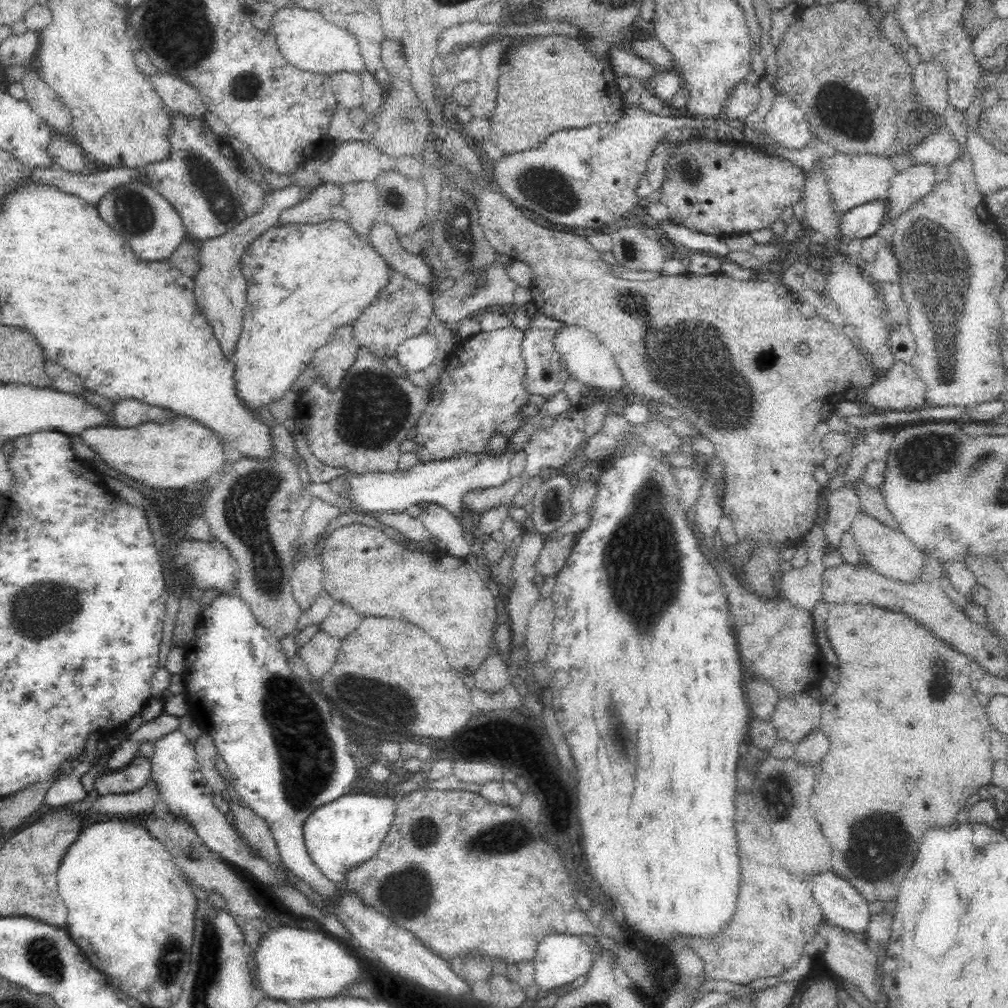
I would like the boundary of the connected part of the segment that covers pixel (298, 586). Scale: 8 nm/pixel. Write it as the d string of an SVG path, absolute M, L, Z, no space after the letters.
M319 556L302 557L295 564L291 587L302 611L307 611L323 589L323 566Z

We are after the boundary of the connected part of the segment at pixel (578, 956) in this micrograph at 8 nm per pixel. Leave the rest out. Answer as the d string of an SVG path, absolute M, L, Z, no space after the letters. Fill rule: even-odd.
M552 934L546 936L540 944L533 958L536 969L535 983L540 987L541 992L552 992L575 982L578 978L587 975L592 970L596 955L588 944L584 943L578 935L572 934Z

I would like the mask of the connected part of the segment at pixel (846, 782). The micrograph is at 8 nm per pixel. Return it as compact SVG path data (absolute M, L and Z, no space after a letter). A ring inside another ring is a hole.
M842 602L829 607L824 627L830 646L838 658L840 674L838 682L834 684L835 693L821 704L821 728L830 739L831 745L828 752L814 768L816 784L814 784L814 792L810 796L810 808L812 808L814 818L818 820L824 836L830 842L834 872L844 880L851 880L852 886L868 902L893 900L896 898L899 886L910 870L916 854L918 854L918 844L920 844L924 832L932 826L950 826L952 822L955 822L958 811L965 806L966 800L982 786L990 785L993 773L990 740L992 726L985 708L976 698L975 689L970 684L970 658L946 644L923 624L917 620L914 621L907 614L868 604Z

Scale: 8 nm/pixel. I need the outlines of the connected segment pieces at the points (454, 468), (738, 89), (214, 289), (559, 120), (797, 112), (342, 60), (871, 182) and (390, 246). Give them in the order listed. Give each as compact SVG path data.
M564 390L554 392L550 396L544 396L544 402L538 405L536 415L524 418L520 422L521 426L512 437L508 437L506 451L500 456L489 453L489 450L477 454L463 453L447 460L418 462L406 472L396 470L392 473L348 476L347 484L351 486L349 499L365 513L405 513L408 506L426 502L442 506L458 517L463 512L466 494L502 486L510 480L511 461L519 452L524 452L530 446L532 436L543 429L541 424L543 418L552 417L554 419L559 414L565 413L571 406L570 399Z
M744 80L734 84L729 91L721 116L726 120L743 121L748 114L752 114L761 100L758 85L750 85Z
M296 185L272 190L266 195L263 207L257 215L246 217L238 226L220 237L202 242L199 249L199 265L201 267L193 279L195 282L194 294L202 316L206 322L210 323L214 338L220 345L220 351L228 361L234 357L243 329L244 307L246 306L247 284L240 270L240 258L252 241L278 224L284 210L302 201L300 194L302 194L300 187L296 187Z
M548 34L548 35L538 35L520 38L519 43L514 46L515 49L507 49L502 55L502 60L500 60L500 68L498 75L498 88L497 88L497 98L496 106L492 110L492 114L488 116L488 121L490 121L490 130L488 140L494 146L497 146L504 153L514 154L514 152L520 152L521 150L534 149L543 144L544 140L554 132L562 129L577 129L582 127L587 127L599 123L615 123L621 119L623 115L625 103L623 101L623 94L620 93L617 87L618 77L613 73L613 68L609 63L609 57L607 56L595 56L593 52L589 49L589 41L586 36L578 35L570 37L568 35L560 34Z
M787 95L777 96L764 118L765 130L786 148L802 148L814 139L810 134L808 114Z
M296 4L279 9L274 14L272 31L286 61L304 72L333 75L342 71L359 73L365 69L356 37L327 22L316 11L304 10Z
M838 153L832 157L823 157L821 168L827 176L834 210L842 213L848 212L855 206L862 206L864 203L886 199L889 195L890 179L898 174L888 157L868 153L857 155Z
M375 222L370 228L369 237L369 244L386 261L390 269L416 281L418 284L430 287L432 270L424 262L423 256L405 253L400 247L396 231L390 225L384 222Z

